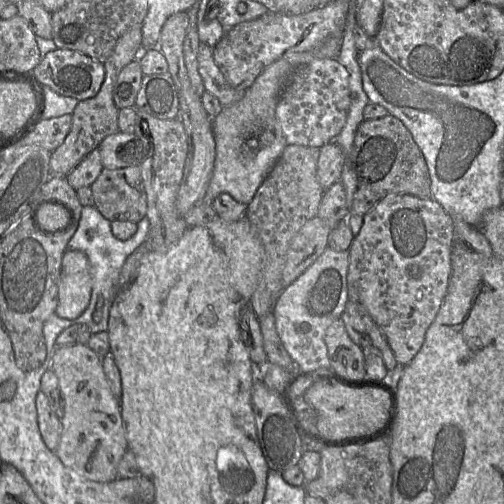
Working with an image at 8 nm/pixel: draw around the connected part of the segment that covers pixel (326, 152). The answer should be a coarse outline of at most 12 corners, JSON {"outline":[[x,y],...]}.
{"outline":[[336,142],[320,148],[316,173],[325,191],[341,180],[346,156]]}

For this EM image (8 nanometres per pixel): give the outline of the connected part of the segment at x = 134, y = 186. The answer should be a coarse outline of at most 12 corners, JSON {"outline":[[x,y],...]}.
{"outline":[[140,165],[103,168],[90,186],[109,221],[139,222],[147,195]]}

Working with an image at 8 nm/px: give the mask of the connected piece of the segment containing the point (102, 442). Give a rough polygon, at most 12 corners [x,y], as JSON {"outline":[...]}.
{"outline":[[56,347],[63,402],[54,453],[88,480],[117,479],[128,450],[102,358]]}

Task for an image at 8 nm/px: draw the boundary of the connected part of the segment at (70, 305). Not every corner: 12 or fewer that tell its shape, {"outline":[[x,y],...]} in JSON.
{"outline":[[87,255],[62,257],[55,313],[79,317],[92,278]]}

